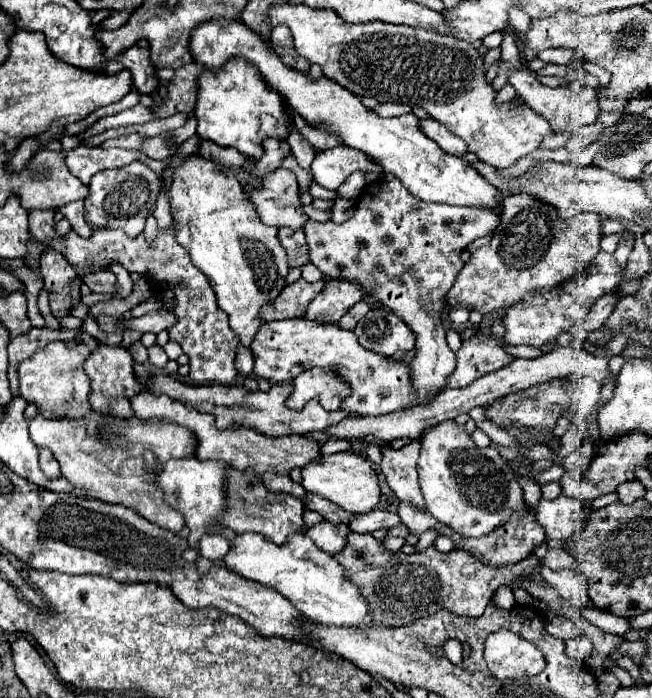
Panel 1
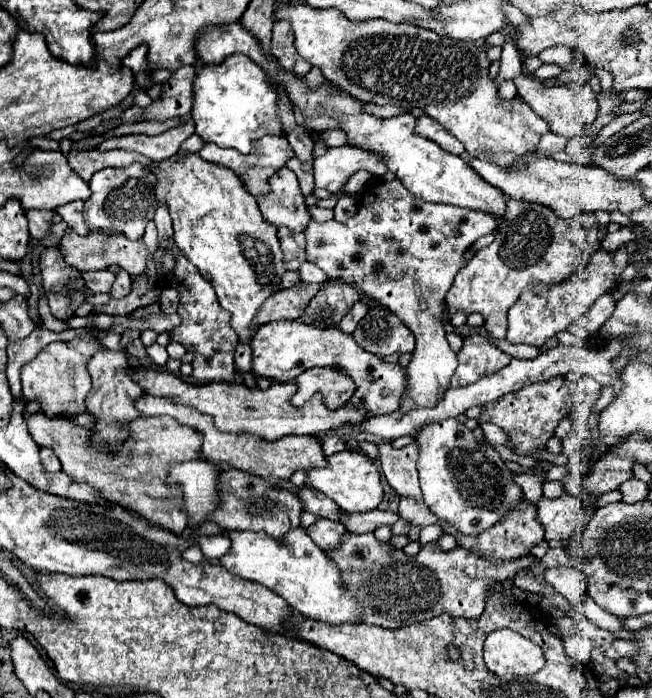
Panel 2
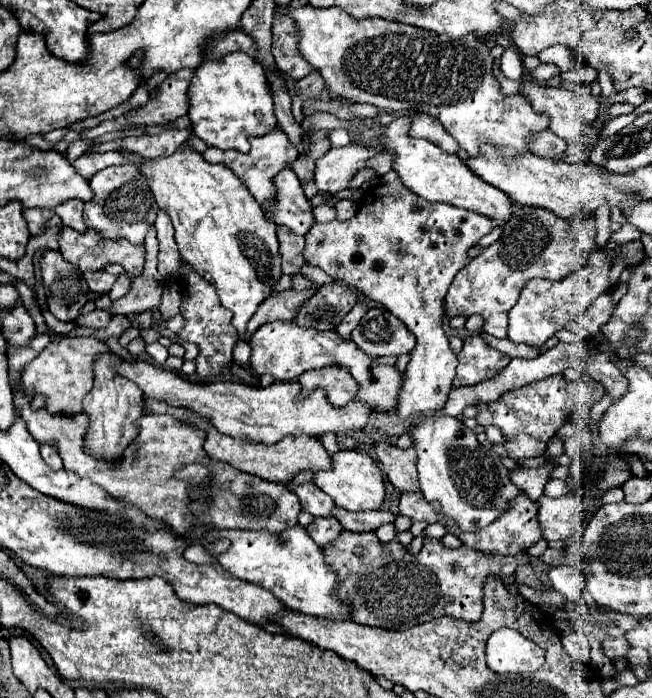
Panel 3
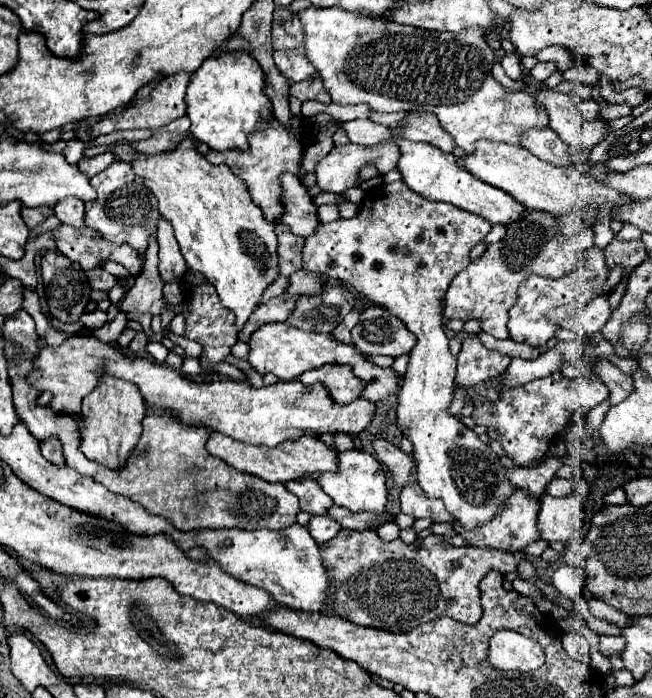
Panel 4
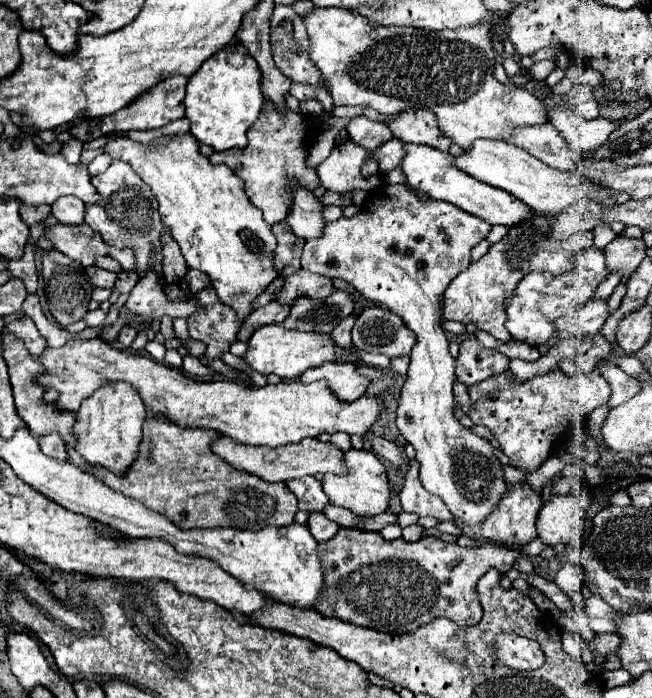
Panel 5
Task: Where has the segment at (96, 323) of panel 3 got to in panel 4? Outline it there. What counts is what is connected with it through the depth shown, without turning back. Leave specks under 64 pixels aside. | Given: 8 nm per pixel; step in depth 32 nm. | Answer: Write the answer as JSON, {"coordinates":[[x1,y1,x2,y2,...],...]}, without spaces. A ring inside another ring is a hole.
{"coordinates":[[100,309,83,314,80,317,80,320,84,323,85,327,89,329,98,329,108,323,107,312,104,312]]}

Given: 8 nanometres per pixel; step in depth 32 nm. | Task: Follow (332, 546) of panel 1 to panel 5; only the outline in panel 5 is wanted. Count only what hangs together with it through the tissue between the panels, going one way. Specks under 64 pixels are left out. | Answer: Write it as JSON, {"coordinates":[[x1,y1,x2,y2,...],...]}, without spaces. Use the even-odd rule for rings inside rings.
{"coordinates":[[310,512,310,514,308,514,308,528,310,528,310,534,312,534,318,542,322,542,322,540,332,538,332,536,338,532,340,526,338,526,336,522,328,520,322,512]]}

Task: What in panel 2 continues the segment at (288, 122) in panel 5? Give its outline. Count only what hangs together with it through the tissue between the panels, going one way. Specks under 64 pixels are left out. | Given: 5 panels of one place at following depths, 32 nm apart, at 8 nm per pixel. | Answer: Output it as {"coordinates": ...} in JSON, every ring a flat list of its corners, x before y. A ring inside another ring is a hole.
{"coordinates":[[270,134,270,136,266,136,266,138,256,140,252,146,254,146,254,150,244,156,244,154,240,154,238,150,232,150,232,148,226,148,226,150,224,150,224,148,214,146,214,144,204,144,204,148,200,150,200,156,202,156,204,160,208,160,208,162,228,166,230,170,234,170,236,176,240,176,240,180,246,184,246,188,248,188,250,194,254,194,254,196,260,194,260,196,262,196,262,194,268,194,268,190,270,190,268,178,270,178,272,174,276,174,276,172,294,156,294,150,292,150,292,146,288,144,288,140,286,140,284,134]]}

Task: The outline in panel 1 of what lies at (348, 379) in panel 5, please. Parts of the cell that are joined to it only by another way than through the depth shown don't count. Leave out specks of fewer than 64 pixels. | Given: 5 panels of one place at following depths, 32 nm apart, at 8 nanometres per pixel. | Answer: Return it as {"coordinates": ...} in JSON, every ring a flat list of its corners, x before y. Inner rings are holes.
{"coordinates":[[312,368,300,374,294,382,294,392,288,398,288,406,302,410,312,398,320,398,320,404,326,410,338,410,342,400,350,396,350,386,336,372,324,368]]}

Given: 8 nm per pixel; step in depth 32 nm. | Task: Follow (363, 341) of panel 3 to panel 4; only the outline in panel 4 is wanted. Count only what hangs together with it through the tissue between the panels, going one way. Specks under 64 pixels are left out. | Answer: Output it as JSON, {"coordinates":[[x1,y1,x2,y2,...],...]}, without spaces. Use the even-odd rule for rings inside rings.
{"coordinates":[[382,306,366,308,358,324,352,328,352,344,364,354,402,356,410,354,416,336,404,326,400,318]]}

